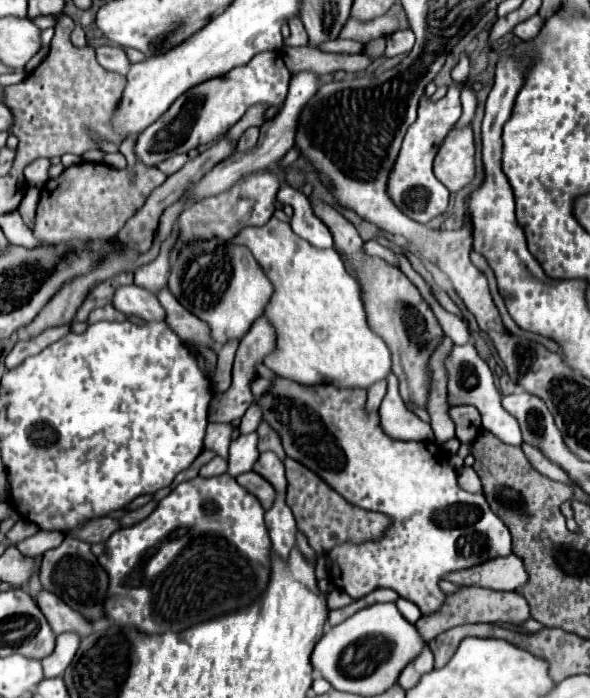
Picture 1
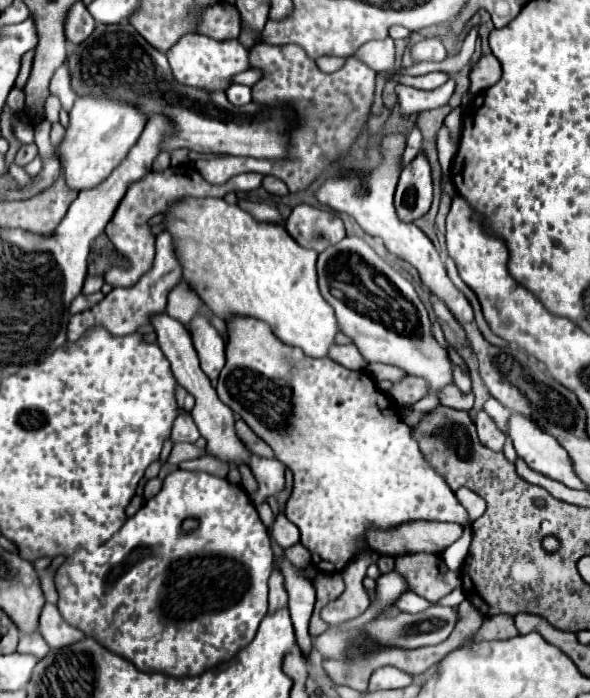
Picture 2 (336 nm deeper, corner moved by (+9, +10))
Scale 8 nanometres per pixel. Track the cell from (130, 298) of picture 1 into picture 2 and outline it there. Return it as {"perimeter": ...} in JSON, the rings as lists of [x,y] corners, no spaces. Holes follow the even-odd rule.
{"perimeter":[[[161,312],[157,316],[151,316],[151,326],[157,332],[157,344],[159,344],[159,348],[163,350],[163,354],[171,362],[173,376],[177,378],[177,382],[189,394],[195,396],[195,408],[191,410],[191,416],[193,416],[193,420],[195,420],[201,436],[207,440],[207,452],[213,454],[213,456],[217,456],[217,458],[221,458],[221,460],[227,460],[227,462],[235,462],[235,464],[237,462],[247,462],[247,458],[251,456],[251,452],[241,444],[241,440],[235,434],[235,428],[233,428],[235,420],[233,420],[231,408],[219,400],[215,388],[211,386],[209,378],[201,370],[199,358],[197,358],[197,352],[193,348],[189,330],[179,320],[171,318],[167,312]]]}

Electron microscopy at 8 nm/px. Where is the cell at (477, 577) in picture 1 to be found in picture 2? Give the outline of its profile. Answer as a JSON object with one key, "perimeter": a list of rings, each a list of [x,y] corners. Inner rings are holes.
{"perimeter":[[[407,522],[389,532],[369,530],[369,546],[385,556],[405,554],[443,554],[455,540],[461,538],[459,524],[445,522]]]}

